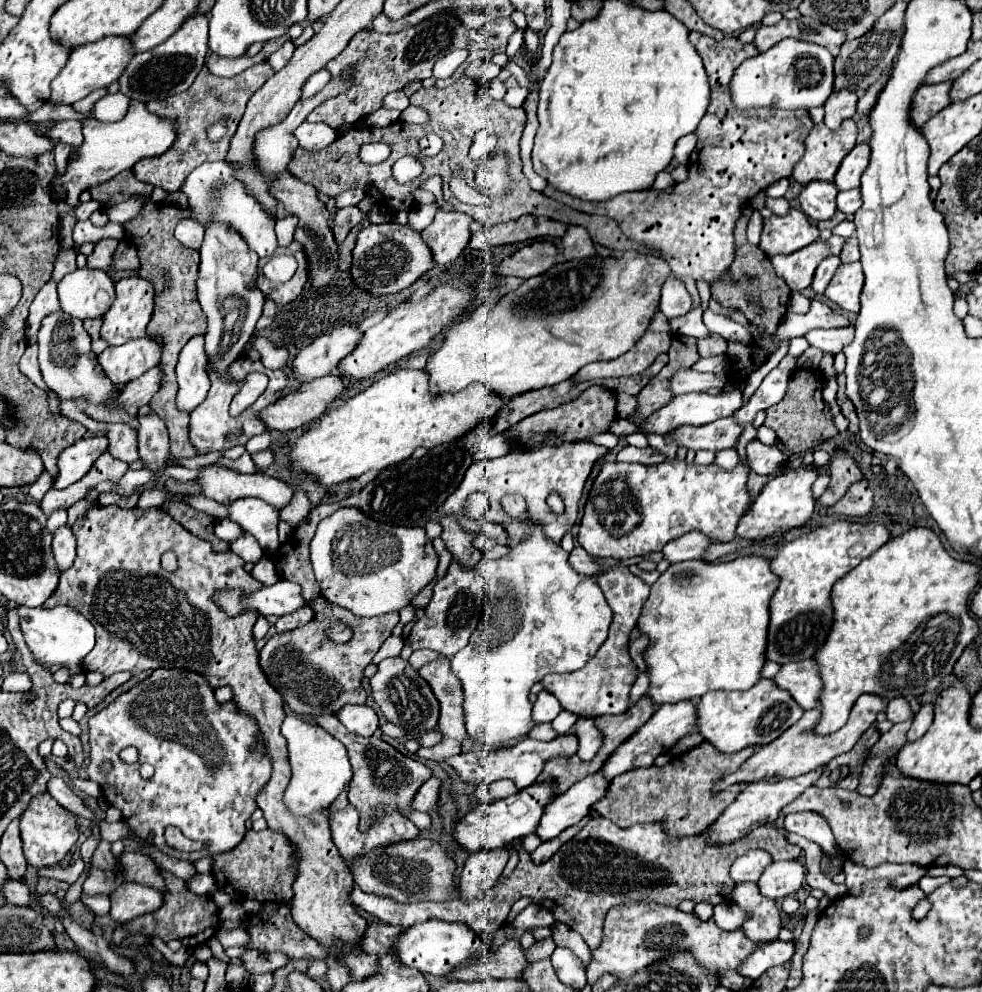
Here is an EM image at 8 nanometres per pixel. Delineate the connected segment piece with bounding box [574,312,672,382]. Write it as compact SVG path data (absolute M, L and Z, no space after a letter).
M656 312L650 326L642 334L642 338L620 358L612 362L596 362L584 366L574 378L576 382L586 382L594 378L620 378L620 376L636 376L644 372L658 354L668 352L672 340L672 330L668 318L662 312Z

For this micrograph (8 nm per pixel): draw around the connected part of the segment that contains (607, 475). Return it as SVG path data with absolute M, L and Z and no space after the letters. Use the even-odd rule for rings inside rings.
M786 354L782 362L764 378L760 388L750 398L750 402L733 414L734 418L740 416L742 418L740 422L748 426L744 428L744 434L736 442L735 447L740 454L740 462L732 470L722 470L714 464L710 466L700 466L696 462L688 464L686 460L676 460L676 458L654 466L606 460L600 466L600 474L596 476L592 490L588 494L582 524L576 536L578 544L588 554L598 558L628 560L636 556L646 556L650 552L660 552L664 544L692 530L706 532L706 536L716 544L734 540L736 526L752 504L752 498L746 490L750 467L746 461L745 447L750 440L756 438L754 434L756 428L752 426L754 416L760 410L766 410L784 398L794 368L796 368L796 358ZM684 492L706 492L706 496L684 494Z

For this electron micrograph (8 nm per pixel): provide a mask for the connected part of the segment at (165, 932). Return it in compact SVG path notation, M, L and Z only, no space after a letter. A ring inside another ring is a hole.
M160 870L160 876L166 882L164 904L158 910L150 912L150 914L142 914L138 918L134 918L132 922L128 922L128 926L117 927L111 940L111 944L114 947L118 947L121 944L128 932L156 934L164 942L180 940L186 948L196 948L196 946L204 944L206 940L210 940L216 934L216 930L220 926L220 918L218 918L218 906L214 904L212 896L196 896L196 894L188 892L184 880L180 880L178 876L174 876L168 870Z

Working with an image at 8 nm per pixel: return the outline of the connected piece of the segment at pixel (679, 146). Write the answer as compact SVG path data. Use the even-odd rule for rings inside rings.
M688 134L688 136L684 136L684 138L680 138L680 140L676 142L674 154L676 154L676 160L678 160L680 164L686 164L686 162L688 162L688 156L690 156L690 152L694 150L696 140L698 140L696 134Z

